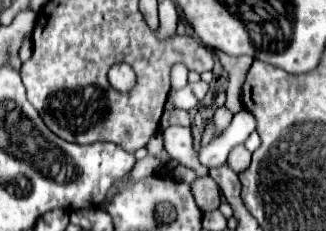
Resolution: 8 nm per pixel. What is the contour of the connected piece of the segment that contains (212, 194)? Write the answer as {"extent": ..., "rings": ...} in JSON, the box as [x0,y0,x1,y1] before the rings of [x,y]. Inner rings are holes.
{"extent":[192,176,220,215],"rings":[[[210,176],[196,178],[196,180],[192,182],[192,194],[194,194],[196,204],[203,215],[210,212],[211,204],[215,205],[212,207],[213,210],[219,207],[220,190],[218,190],[218,184],[216,184]],[[206,208],[208,208],[208,210]]]}

